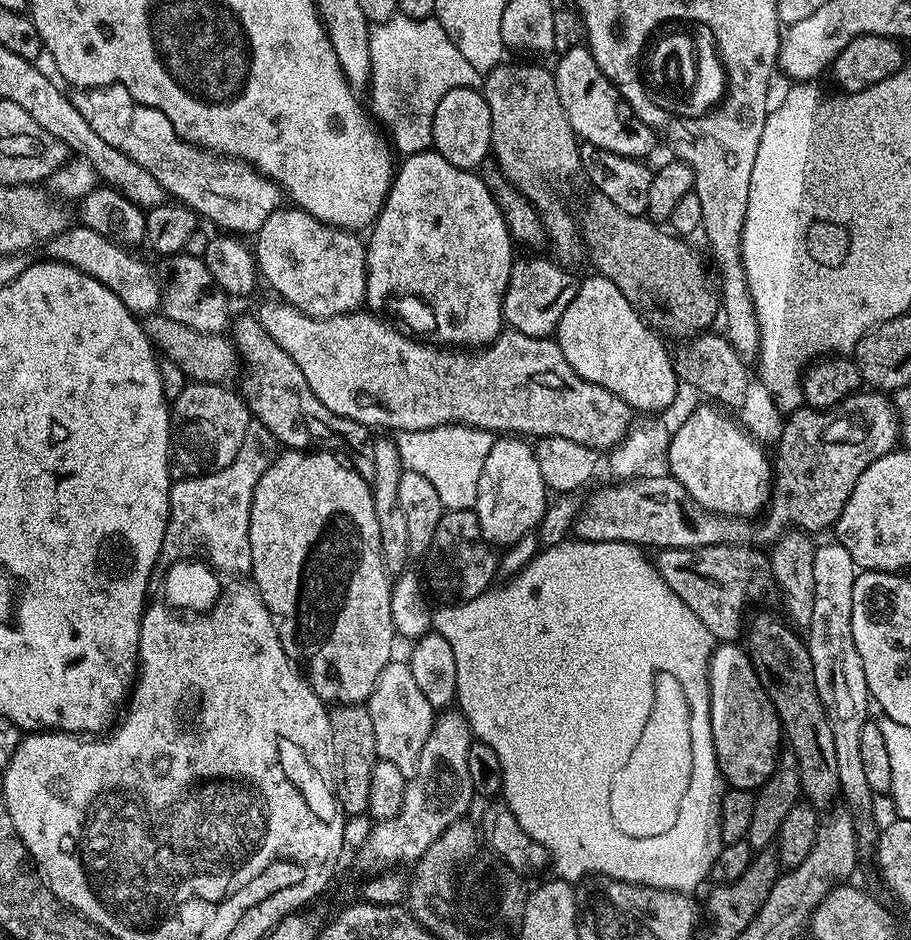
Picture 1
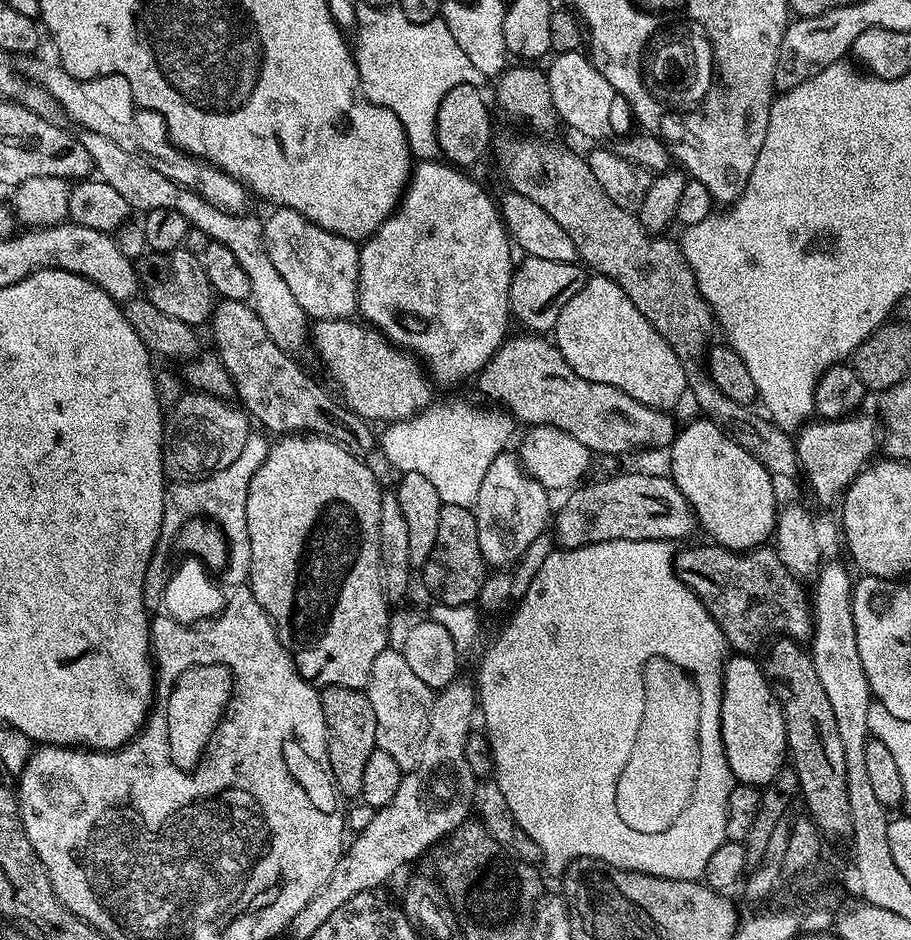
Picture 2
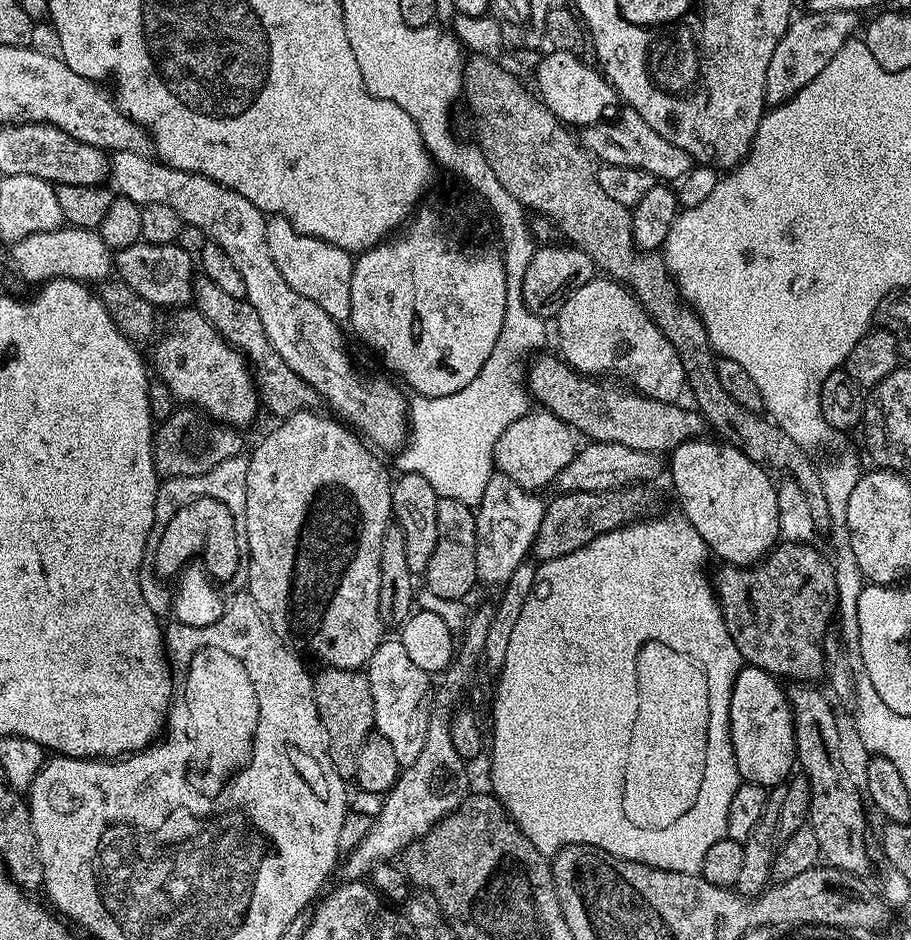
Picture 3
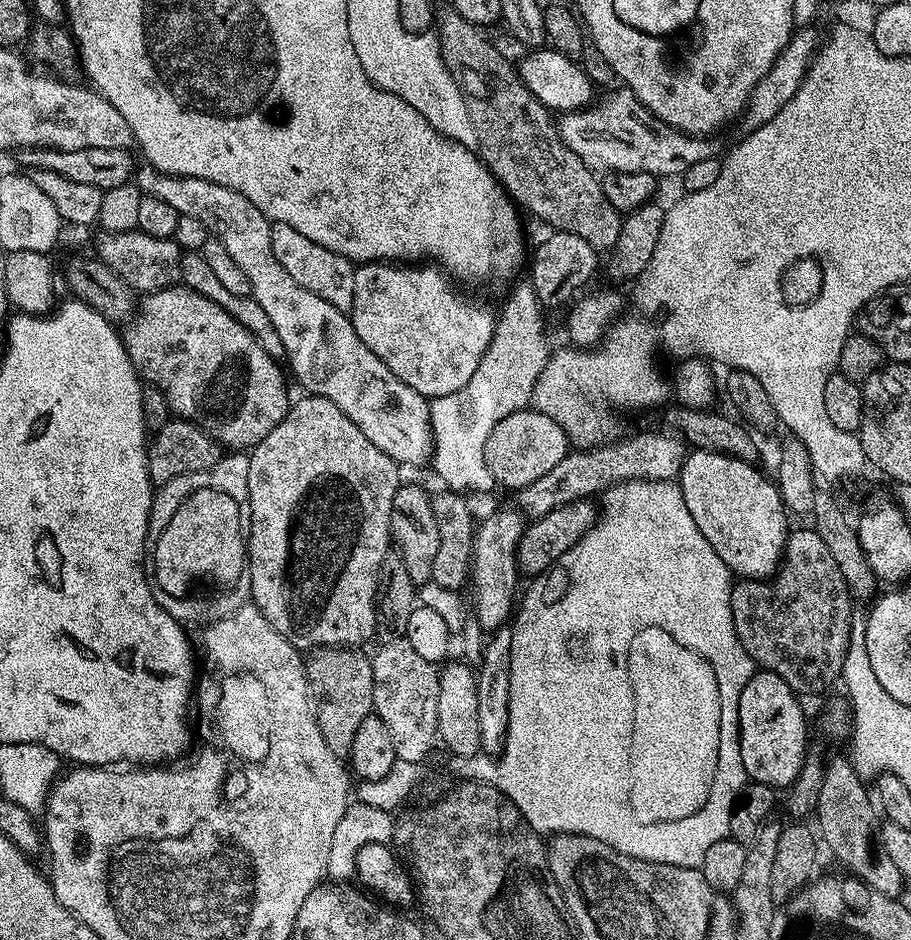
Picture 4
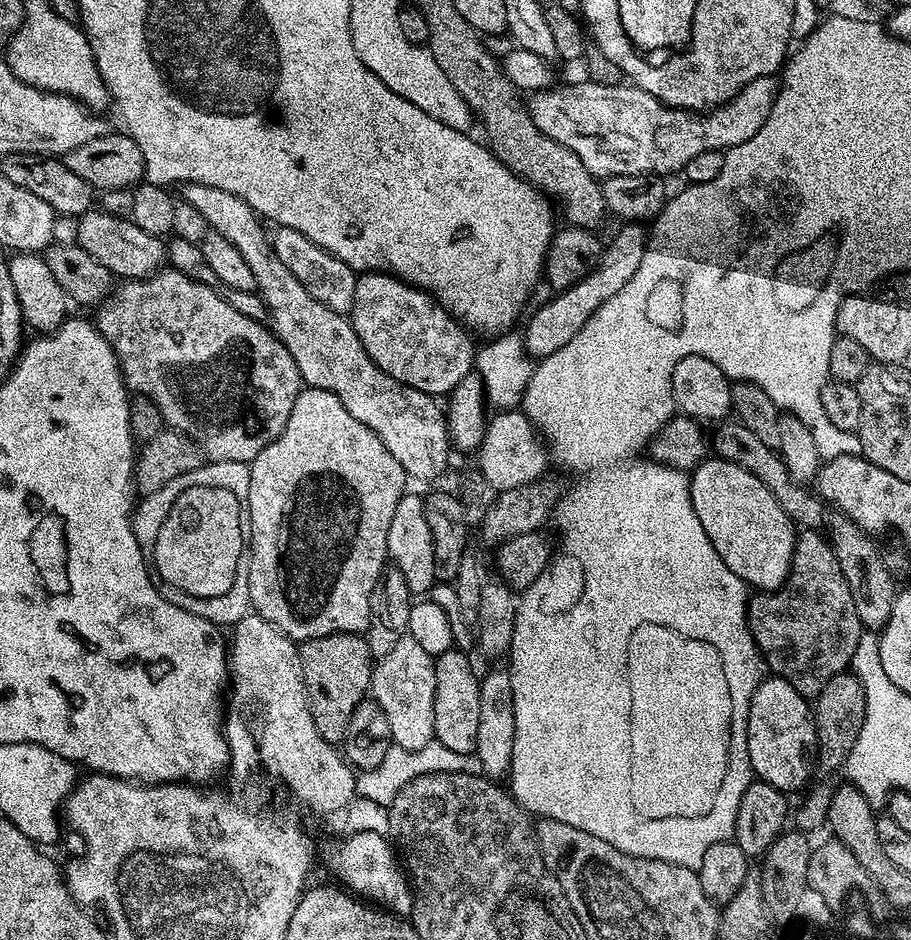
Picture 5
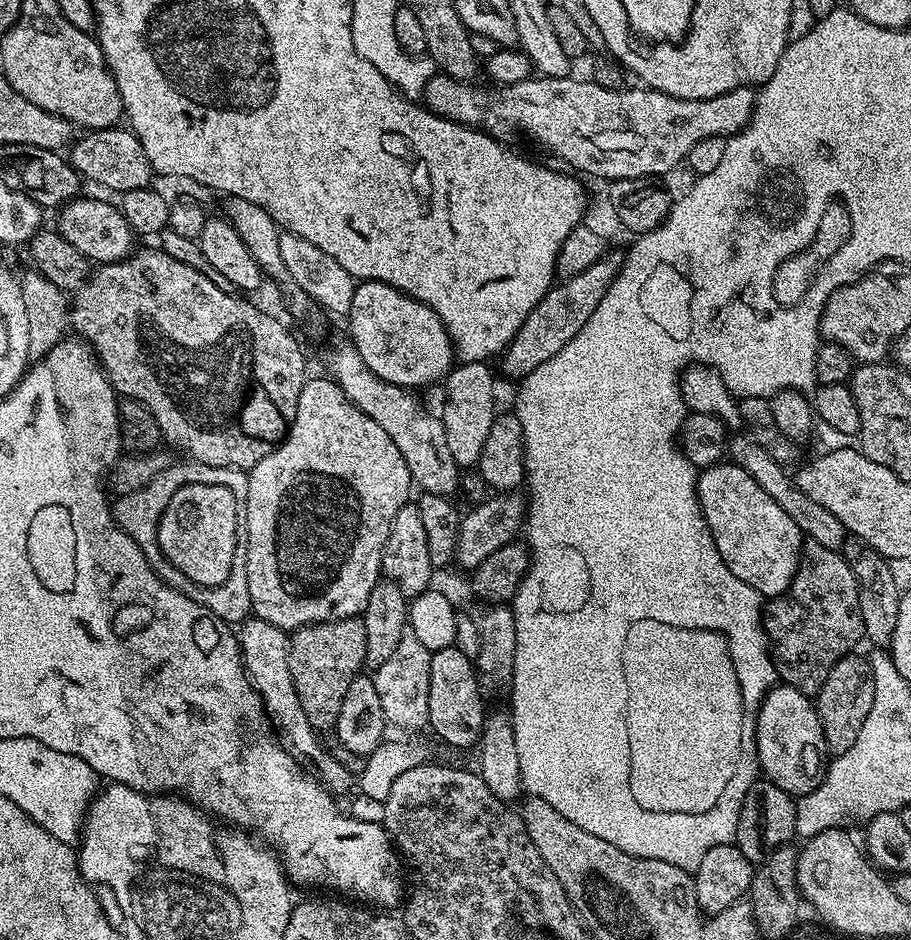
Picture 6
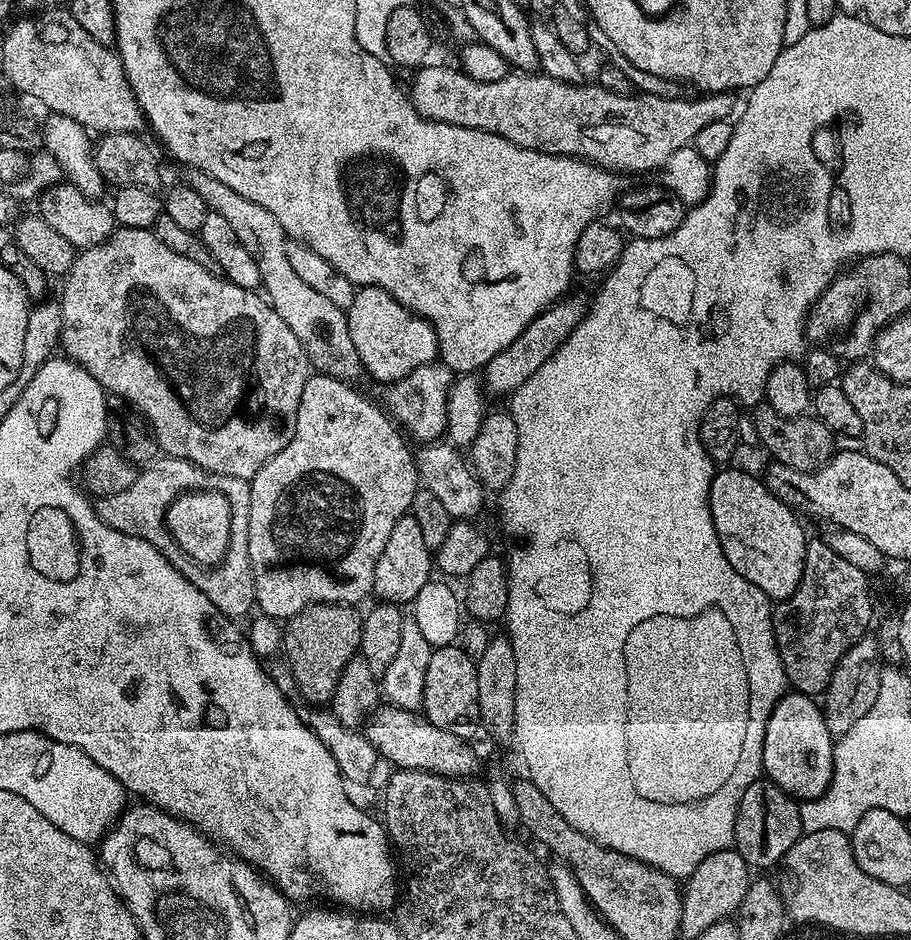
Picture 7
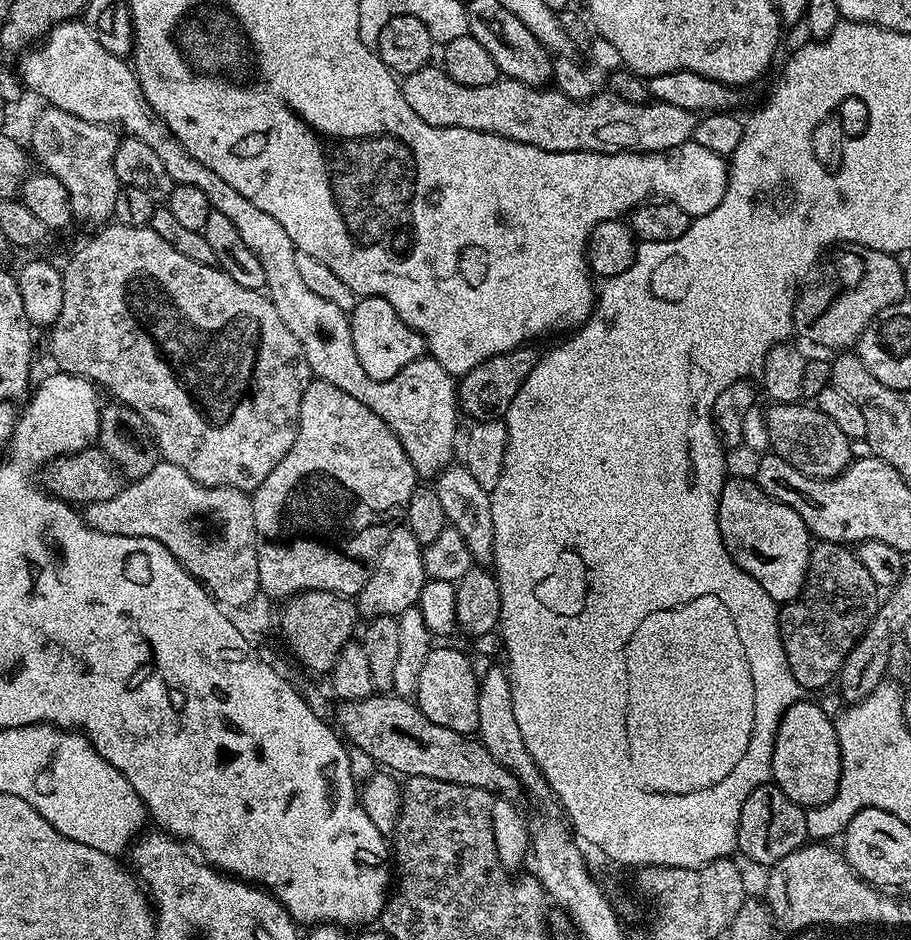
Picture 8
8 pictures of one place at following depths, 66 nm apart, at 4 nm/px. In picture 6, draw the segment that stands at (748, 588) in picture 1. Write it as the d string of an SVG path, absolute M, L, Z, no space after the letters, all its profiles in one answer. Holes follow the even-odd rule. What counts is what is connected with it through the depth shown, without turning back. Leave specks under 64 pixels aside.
M808 540L803 545L800 565L788 589L781 596L771 597L762 608L764 635L768 638L777 677L783 683L794 686L794 690L802 690L802 694L810 697L815 697L816 693L822 690L822 682L826 682L833 666L842 657L849 655L855 649L852 647L859 640L861 642L864 636L855 570L848 560L843 560L844 558L841 553L826 550L826 546L818 546L818 542Z

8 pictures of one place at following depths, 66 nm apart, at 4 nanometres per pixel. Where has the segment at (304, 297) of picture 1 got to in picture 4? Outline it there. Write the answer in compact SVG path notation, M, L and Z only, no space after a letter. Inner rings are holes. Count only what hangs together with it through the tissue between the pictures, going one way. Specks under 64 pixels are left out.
M273 224L272 241L274 242L274 258L282 262L282 270L302 286L302 290L310 290L310 294L318 294L330 306L338 310L351 313L354 302L354 274L356 268L353 261L345 256L334 254L334 250L326 250L326 246L318 246L318 242L310 242L310 238L298 234L294 226L285 224Z

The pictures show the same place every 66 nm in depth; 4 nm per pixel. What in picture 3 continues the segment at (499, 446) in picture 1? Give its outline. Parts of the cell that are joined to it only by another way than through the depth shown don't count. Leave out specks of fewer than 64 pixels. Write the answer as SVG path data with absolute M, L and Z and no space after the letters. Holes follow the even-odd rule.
M496 472L490 478L490 482L486 482L486 494L482 494L478 507L474 512L474 535L476 538L476 578L481 585L497 584L503 586L510 578L510 574L514 574L514 570L518 570L518 566L525 563L524 556L533 551L536 535L538 534L538 526L544 517L543 499L539 500L535 491L518 486L518 482L514 482L514 478L508 478L506 474Z

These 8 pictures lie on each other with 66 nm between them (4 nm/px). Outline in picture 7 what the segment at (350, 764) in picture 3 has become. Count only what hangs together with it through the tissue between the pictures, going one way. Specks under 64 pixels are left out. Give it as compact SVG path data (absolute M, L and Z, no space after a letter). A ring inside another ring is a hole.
M314 604L283 625L282 652L288 655L292 680L309 705L324 706L331 701L346 662L359 653L364 622L356 611L347 604Z

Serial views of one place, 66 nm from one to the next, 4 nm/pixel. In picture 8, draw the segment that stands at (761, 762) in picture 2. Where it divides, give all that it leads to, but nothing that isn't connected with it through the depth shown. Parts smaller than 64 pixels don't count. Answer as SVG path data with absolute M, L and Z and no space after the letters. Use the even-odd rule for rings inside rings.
M801 698L780 718L773 742L771 779L790 798L807 810L817 808L836 796L842 774L840 733L837 725L808 698Z

